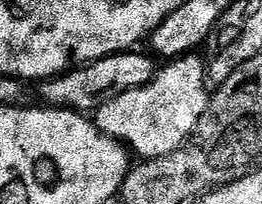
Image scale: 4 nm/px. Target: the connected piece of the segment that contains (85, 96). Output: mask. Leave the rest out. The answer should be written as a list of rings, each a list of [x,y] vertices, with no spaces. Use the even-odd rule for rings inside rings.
[[[140,50],[120,51],[118,55],[108,55],[94,63],[86,63],[83,67],[74,67],[54,79],[44,80],[40,84],[42,104],[75,111],[78,113],[93,113],[102,107],[114,95],[137,89],[150,82],[155,74],[154,60],[148,54],[140,55]]]

